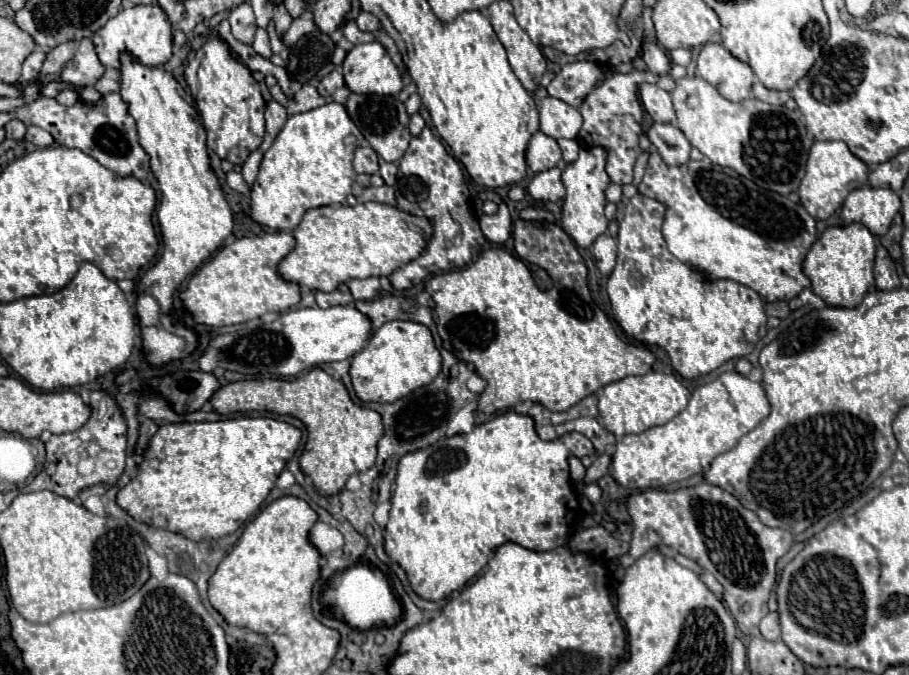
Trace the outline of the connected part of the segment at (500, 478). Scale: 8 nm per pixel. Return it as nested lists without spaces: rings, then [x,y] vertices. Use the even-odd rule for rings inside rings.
[[[507,412],[479,424],[469,434],[455,434],[443,446],[409,452],[397,468],[397,484],[385,526],[385,552],[407,572],[413,590],[421,598],[443,600],[477,576],[487,566],[495,548],[505,542],[515,542],[537,552],[563,546],[579,514],[579,500],[571,486],[569,458],[591,454],[595,454],[595,448],[587,436],[569,432],[553,442],[545,442],[537,436],[533,418],[517,412]],[[421,500],[427,502],[425,512],[419,510]]]

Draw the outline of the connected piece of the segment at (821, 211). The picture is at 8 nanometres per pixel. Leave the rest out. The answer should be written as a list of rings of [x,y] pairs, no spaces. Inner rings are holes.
[[[815,142],[809,150],[807,158],[807,172],[799,186],[799,200],[801,206],[813,216],[813,218],[829,218],[845,200],[845,196],[863,184],[867,184],[869,168],[865,162],[861,162],[857,156],[849,152],[845,142]]]

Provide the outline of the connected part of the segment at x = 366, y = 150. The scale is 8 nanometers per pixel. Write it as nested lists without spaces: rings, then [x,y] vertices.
[[[359,146],[353,154],[353,168],[357,174],[375,174],[379,172],[379,156],[371,146]]]

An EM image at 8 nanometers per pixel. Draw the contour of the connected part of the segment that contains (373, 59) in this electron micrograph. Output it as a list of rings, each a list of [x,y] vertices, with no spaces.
[[[379,42],[357,44],[341,66],[351,92],[391,96],[403,88],[403,78]]]

